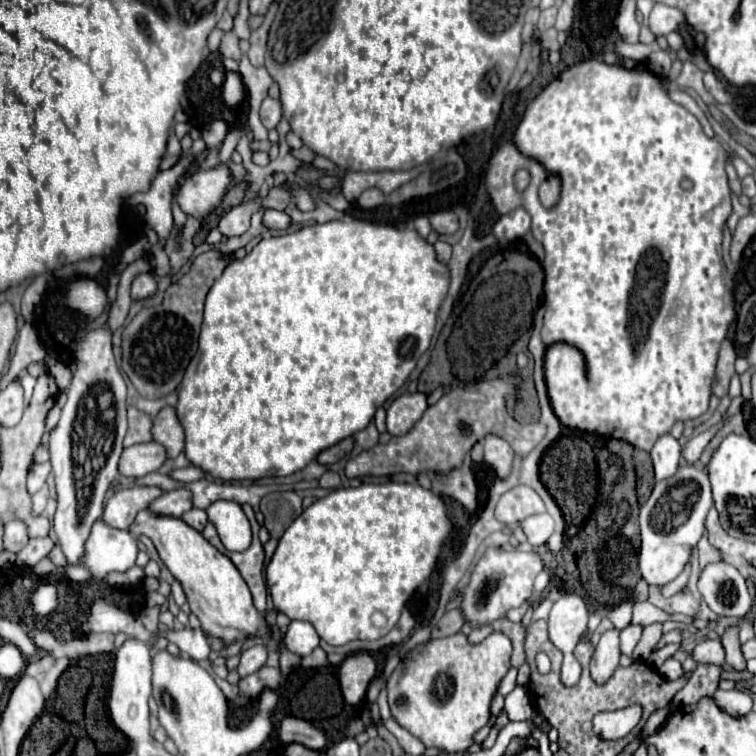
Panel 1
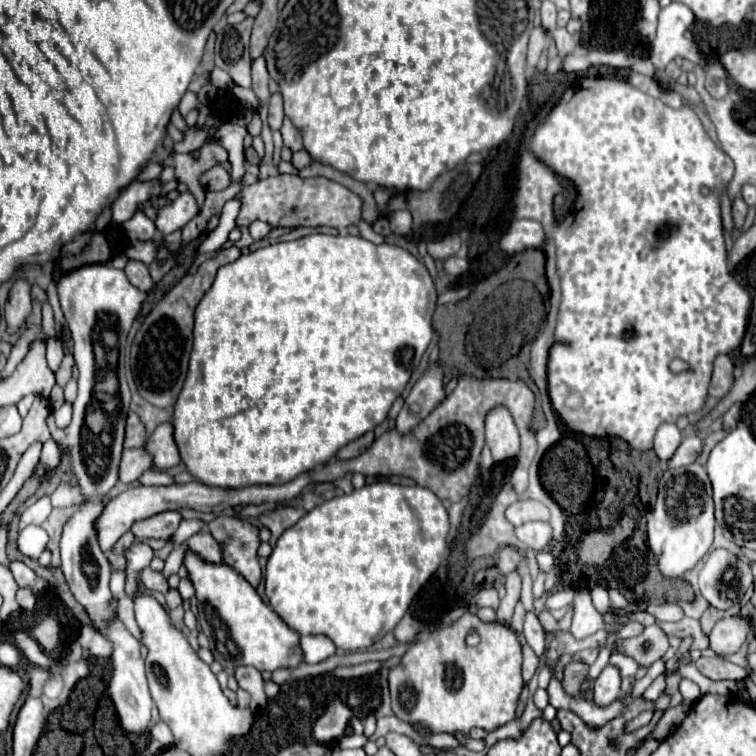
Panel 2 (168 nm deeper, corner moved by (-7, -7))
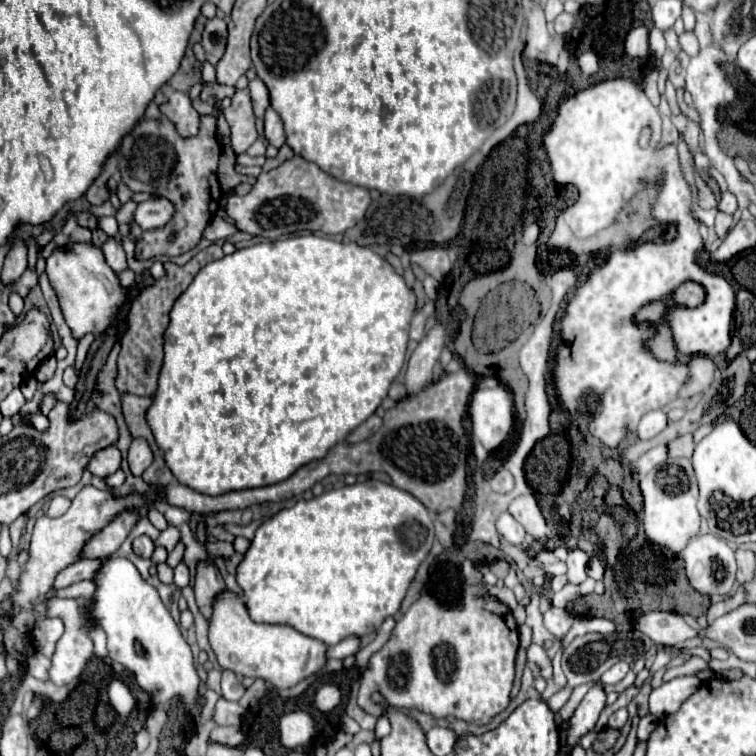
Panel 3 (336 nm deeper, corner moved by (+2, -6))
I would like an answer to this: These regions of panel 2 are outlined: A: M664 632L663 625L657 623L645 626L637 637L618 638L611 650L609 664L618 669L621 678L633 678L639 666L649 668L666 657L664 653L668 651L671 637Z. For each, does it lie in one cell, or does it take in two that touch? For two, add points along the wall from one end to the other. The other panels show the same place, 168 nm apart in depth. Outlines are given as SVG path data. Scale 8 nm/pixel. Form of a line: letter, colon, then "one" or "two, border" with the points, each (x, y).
A: two, border (612, 653), (614, 651), (623, 653), (629, 656), (638, 666)

